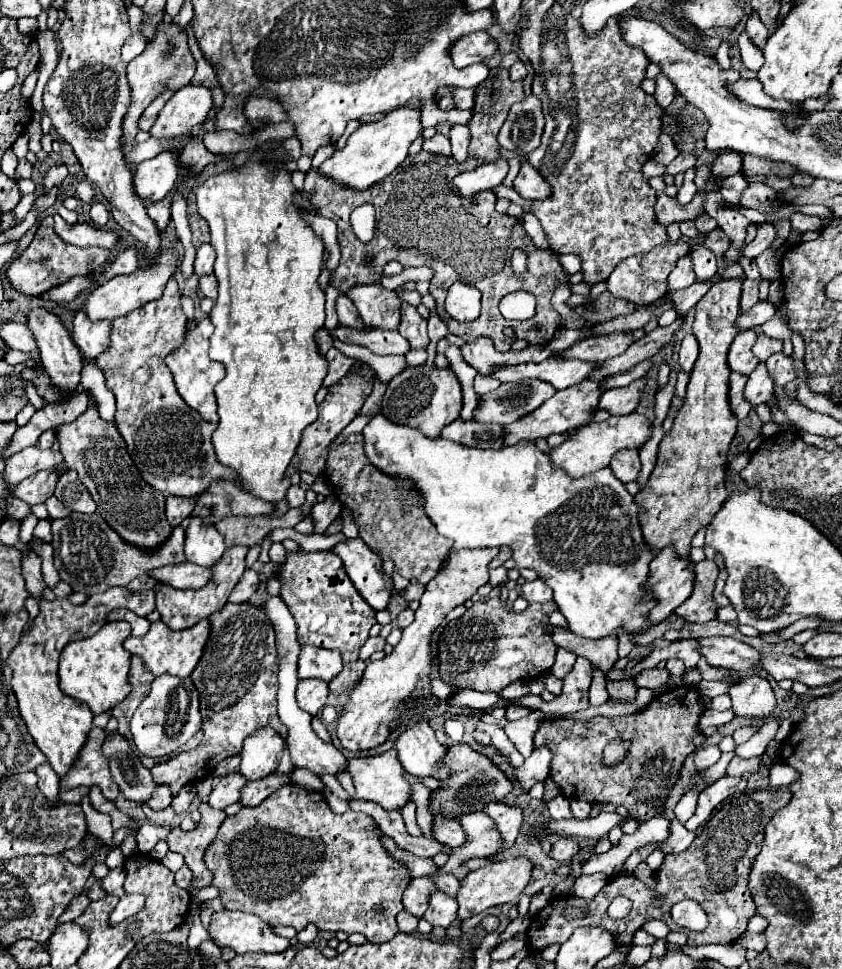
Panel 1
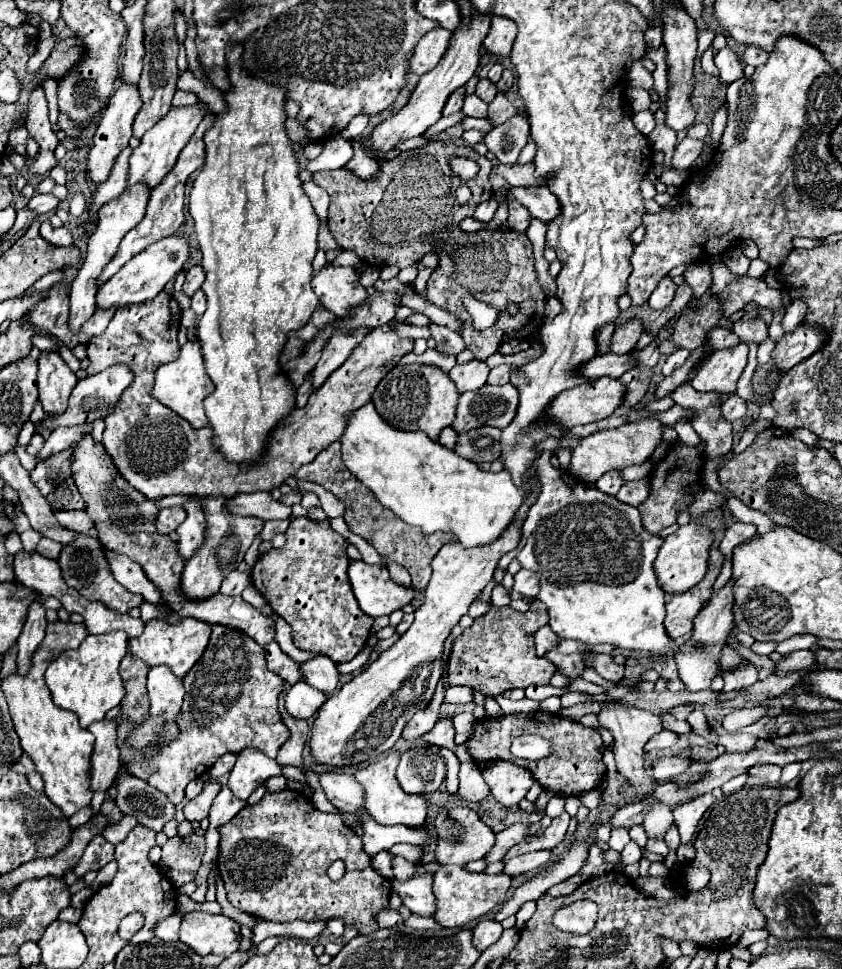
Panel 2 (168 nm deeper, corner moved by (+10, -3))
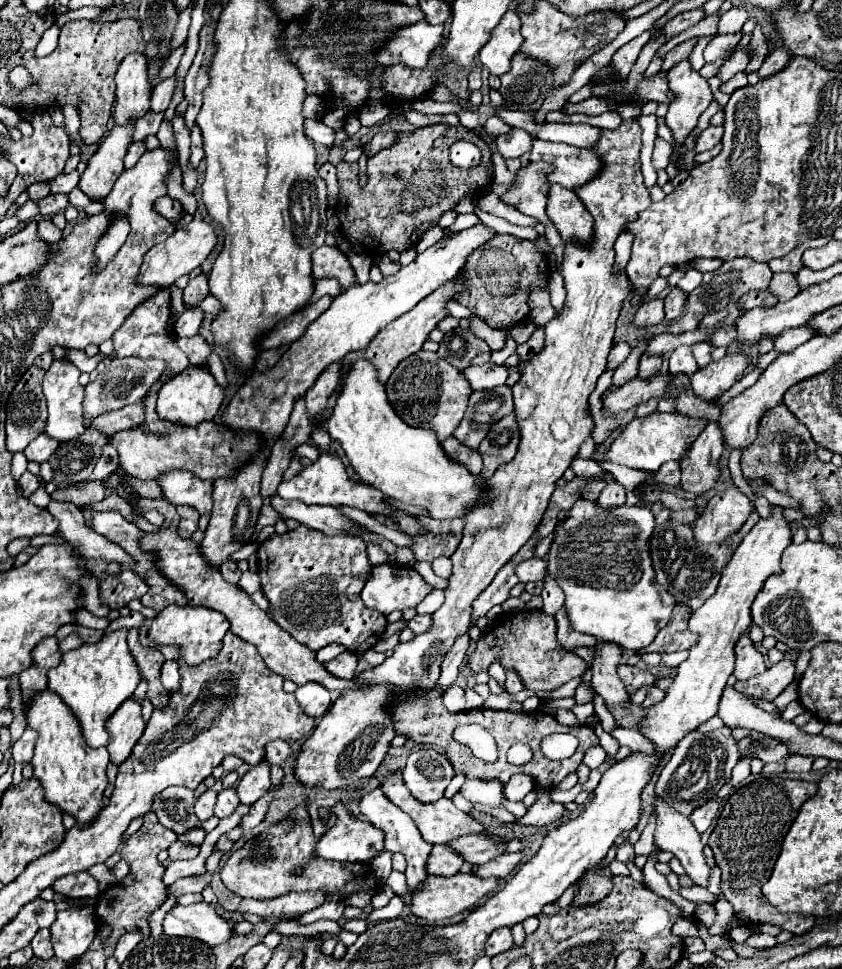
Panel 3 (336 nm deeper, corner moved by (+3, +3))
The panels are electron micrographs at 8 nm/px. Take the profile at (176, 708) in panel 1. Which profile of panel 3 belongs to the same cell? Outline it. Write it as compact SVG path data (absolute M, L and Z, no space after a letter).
M164 662L162 666L162 684L168 692L174 692L180 686L180 672L178 672L178 664L176 662Z

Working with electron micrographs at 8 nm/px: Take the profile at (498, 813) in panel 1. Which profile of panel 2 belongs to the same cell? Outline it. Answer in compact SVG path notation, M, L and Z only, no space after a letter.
M453 808L449 816L465 828L461 842L447 842L443 838L437 840L435 860L441 864L457 864L465 866L467 862L481 860L491 852L495 844L495 832L481 820L481 816L471 808Z

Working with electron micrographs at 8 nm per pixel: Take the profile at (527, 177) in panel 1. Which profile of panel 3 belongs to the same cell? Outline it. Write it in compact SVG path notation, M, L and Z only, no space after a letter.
M558 184L550 186L546 214L562 236L562 242L588 244L594 238L594 218L588 214L580 198Z

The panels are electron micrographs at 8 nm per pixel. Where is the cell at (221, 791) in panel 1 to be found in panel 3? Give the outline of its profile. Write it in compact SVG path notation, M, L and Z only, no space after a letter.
M206 790L198 800L196 800L196 816L200 820L208 820L210 816L214 816L214 804L216 804L216 792L214 790Z

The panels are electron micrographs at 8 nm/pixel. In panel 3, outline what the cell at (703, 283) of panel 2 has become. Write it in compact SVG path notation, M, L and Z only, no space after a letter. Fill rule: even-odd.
M744 256L744 258L734 258L730 262L724 262L718 270L704 274L702 284L692 294L688 294L688 308L686 308L686 312L682 314L682 318L678 318L676 322L672 322L668 326L666 334L682 334L682 332L696 330L700 320L706 314L710 314L714 310L720 310L720 308L726 308L732 302L738 302L740 296L744 296L750 290L766 290L768 284L770 284L770 278L772 278L772 272L770 272L768 264L756 262L752 258ZM704 302L708 302L708 306Z

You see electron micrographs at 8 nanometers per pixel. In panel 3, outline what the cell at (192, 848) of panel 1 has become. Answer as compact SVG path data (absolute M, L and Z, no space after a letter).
M176 840L170 848L168 848L168 854L170 854L170 860L192 860L196 858L200 852L198 846L192 846L192 844L184 844L180 840Z

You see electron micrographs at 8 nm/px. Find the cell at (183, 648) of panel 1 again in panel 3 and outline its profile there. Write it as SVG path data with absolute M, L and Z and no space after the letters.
M168 606L152 620L152 626L148 630L148 638L158 644L176 644L182 650L182 658L188 666L196 666L208 658L216 658L216 654L222 650L224 634L230 630L230 622L224 614L202 608L202 606Z

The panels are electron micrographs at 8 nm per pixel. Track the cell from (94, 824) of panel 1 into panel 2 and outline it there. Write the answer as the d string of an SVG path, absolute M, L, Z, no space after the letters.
M61 620L49 622L41 648L33 652L33 668L29 668L25 676L21 676L19 672L13 672L11 676L3 680L3 692L9 704L15 732L21 738L21 748L25 754L29 754L37 772L43 776L45 794L55 806L63 810L67 818L73 816L77 810L91 804L89 760L91 760L95 738L87 728L81 728L77 724L75 712L67 712L53 704L51 692L45 684L45 670L61 652L77 648L87 634L89 632L85 624L73 624L73 622L61 622Z

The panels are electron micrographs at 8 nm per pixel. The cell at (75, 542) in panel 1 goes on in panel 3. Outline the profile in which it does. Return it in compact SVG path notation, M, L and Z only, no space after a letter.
M122 570L118 576L106 576L100 582L100 600L112 610L124 608L130 600L142 598L148 592L144 580L136 578L132 570Z

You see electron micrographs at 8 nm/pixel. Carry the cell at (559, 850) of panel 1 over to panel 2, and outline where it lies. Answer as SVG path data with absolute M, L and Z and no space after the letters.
M539 850L539 852L515 856L509 862L505 862L505 874L517 876L517 874L523 874L523 872L547 868L551 862L553 862L553 852L551 850Z

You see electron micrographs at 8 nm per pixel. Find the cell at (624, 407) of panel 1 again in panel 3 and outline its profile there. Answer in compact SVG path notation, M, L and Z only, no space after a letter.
M644 354L640 358L640 372L638 372L638 376L640 378L652 378L652 376L658 374L660 366L662 366L662 356L648 356L648 354Z

